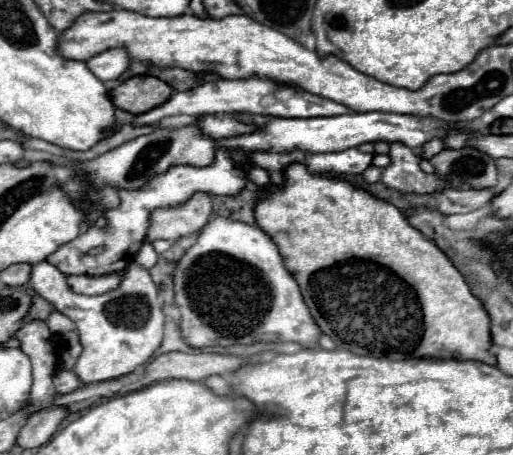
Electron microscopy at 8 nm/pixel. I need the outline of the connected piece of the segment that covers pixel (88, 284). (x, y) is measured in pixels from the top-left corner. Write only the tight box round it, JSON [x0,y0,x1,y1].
[66,273,122,295]

